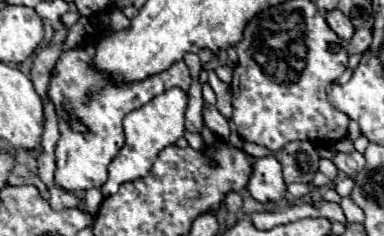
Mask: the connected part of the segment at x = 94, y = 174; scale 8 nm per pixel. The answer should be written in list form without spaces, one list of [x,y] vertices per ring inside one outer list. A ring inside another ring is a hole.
[[[92,43],[78,47],[74,51],[64,51],[56,63],[56,75],[50,79],[48,97],[56,105],[56,113],[60,119],[60,141],[56,145],[54,183],[64,191],[86,191],[92,187],[100,189],[108,181],[110,161],[124,145],[124,131],[122,131],[124,115],[146,105],[150,99],[162,95],[172,87],[180,87],[182,91],[188,91],[192,83],[186,63],[178,61],[168,71],[152,75],[146,81],[114,85],[108,81],[106,75],[90,67],[92,57],[94,57]],[[64,111],[76,115],[88,127],[88,133],[74,133],[68,127],[68,123],[62,119]]]

